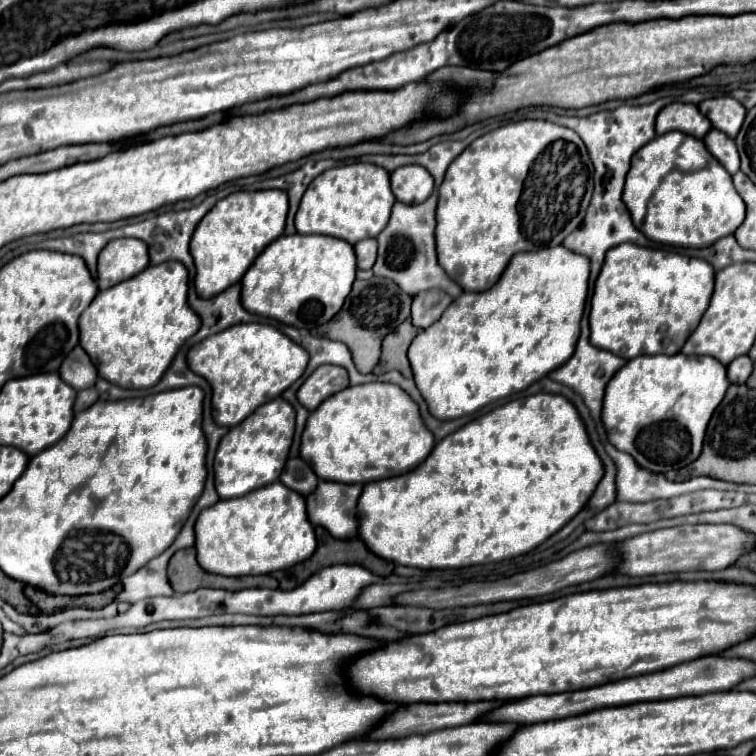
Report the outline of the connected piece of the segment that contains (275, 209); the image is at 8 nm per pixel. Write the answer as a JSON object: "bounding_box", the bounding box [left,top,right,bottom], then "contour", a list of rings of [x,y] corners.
{"bounding_box":[191,190,289,298],"contour":[[[257,190],[233,192],[219,200],[211,212],[197,224],[191,238],[191,256],[195,258],[197,276],[195,288],[201,298],[213,298],[225,288],[237,284],[247,268],[255,262],[267,244],[283,236],[289,210],[289,196],[285,190]]]}

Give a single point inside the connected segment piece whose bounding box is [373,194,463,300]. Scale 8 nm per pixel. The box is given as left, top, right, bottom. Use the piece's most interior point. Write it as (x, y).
(407, 255)

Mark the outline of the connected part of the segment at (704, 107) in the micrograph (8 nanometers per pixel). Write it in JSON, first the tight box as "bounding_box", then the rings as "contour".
{"bounding_box":[699,96,745,138],"contour":[[[719,96],[719,98],[709,98],[699,104],[699,110],[711,120],[713,128],[719,128],[727,136],[735,138],[743,120],[745,120],[745,108],[741,102],[737,102],[731,96]]]}

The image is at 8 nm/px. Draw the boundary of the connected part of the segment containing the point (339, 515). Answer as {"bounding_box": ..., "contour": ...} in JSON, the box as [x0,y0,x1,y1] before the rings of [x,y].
{"bounding_box":[307,480,363,540],"contour":[[[319,480],[313,494],[307,496],[307,514],[315,526],[323,526],[333,538],[347,540],[359,536],[357,500],[363,484],[335,484]]]}

